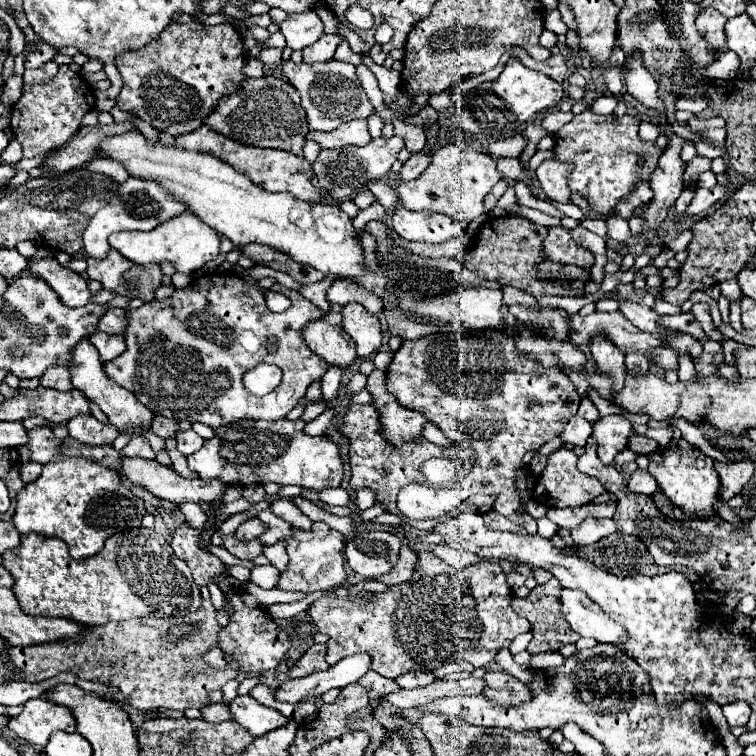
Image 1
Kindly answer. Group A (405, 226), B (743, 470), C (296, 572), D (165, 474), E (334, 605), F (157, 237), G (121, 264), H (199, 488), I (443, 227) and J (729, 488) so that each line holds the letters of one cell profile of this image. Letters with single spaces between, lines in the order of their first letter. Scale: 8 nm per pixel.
A I
B J
C
D H
E
F
G

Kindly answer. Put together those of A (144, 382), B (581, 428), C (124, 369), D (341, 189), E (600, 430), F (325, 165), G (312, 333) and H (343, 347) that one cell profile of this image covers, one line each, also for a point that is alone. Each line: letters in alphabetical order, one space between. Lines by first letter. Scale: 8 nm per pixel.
A C
B
D F
E
G H

